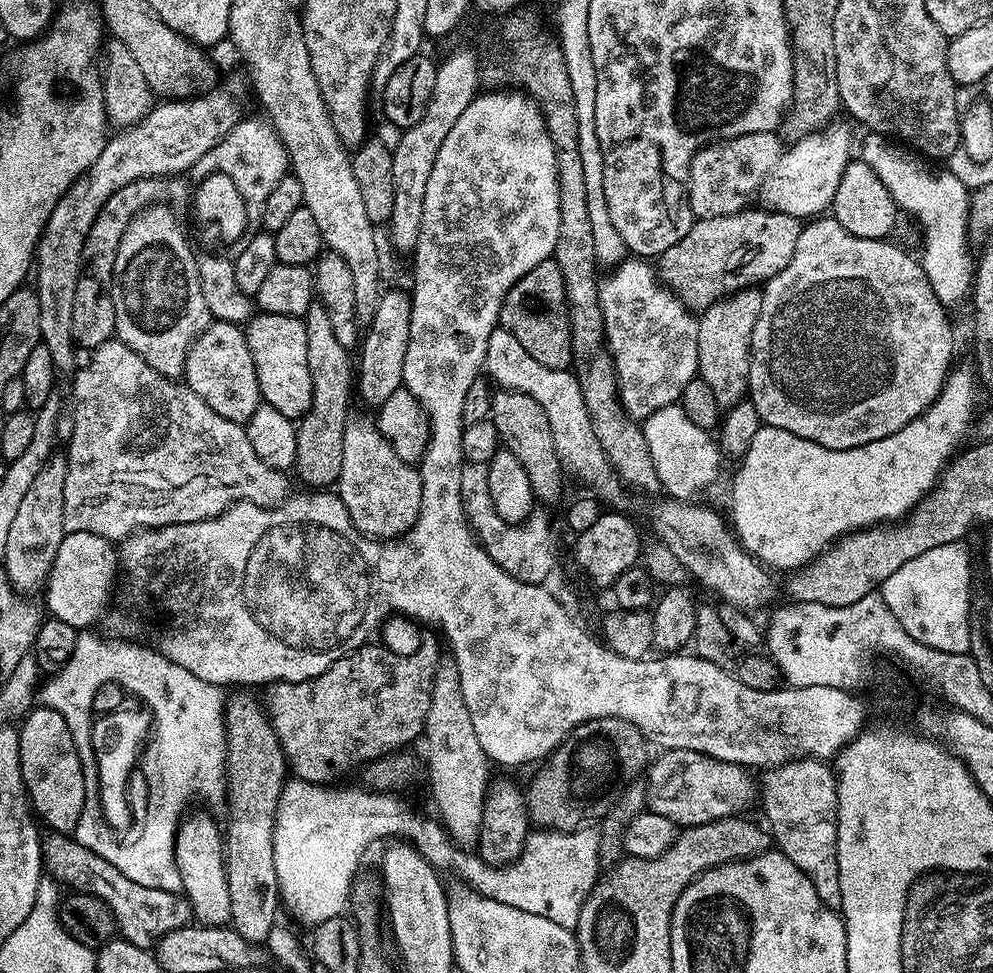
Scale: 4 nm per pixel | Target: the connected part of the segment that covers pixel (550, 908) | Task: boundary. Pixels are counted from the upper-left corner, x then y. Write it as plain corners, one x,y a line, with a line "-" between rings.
584,826
575,832
533,831
520,851
520,857
499,866
486,864
483,860
476,864
480,856
470,854
468,876
480,884
480,890
484,888
481,894
490,899
538,914
559,926
575,929
582,906
602,872
600,836
592,828
595,827

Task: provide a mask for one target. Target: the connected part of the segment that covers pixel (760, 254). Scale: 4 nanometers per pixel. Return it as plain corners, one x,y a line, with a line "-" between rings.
767,210
748,211
697,219
682,242
674,242
670,250
658,257
660,284
681,300
685,308
703,310
733,292
763,285
794,258
801,217

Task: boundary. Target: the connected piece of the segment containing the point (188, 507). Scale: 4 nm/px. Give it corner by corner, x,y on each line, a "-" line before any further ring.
115,338
97,346
89,356
92,357
89,358
88,365
77,374
76,381
72,384
76,409
72,412
72,437
69,438
68,450
66,449
68,462
68,473
65,478
66,532
89,532
105,536
108,541
114,542
118,536
127,537
129,533
139,528
160,528
167,524
208,520
209,517
224,512
229,505
239,502
274,506
289,493
288,480
284,477
287,475
281,469
266,466
266,462
262,462
262,458
254,454
254,446
250,446
247,427
215,412
201,396
188,389
187,383
177,382
173,377
159,372
130,346

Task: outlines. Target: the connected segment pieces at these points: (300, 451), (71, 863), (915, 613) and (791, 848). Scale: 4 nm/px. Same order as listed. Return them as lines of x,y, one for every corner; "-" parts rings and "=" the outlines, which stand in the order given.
313,302
304,313
306,326
306,362
310,362
310,378
312,379
312,405
305,416
300,417
296,424
296,462
294,472
297,472
312,490
328,490
339,481
342,474
342,454
344,453
344,434
349,427
348,403
354,392
354,360
351,360
349,349
338,342
330,323
330,314
318,302
=
53,830
43,837
42,864
47,875
65,889
97,896
112,911
112,919
116,921
119,935
123,939
139,948
152,950
161,938
169,936
171,932
177,932
189,923
187,920
190,920
190,906
183,897
180,899
180,896
173,892
132,881
106,858
100,856
95,847
87,848
72,839
76,838
=
957,542
936,546
910,559
904,566
894,570
880,585
882,598
898,618
902,630
910,634
919,644
930,646
939,652
946,654
965,654
970,649
970,634
972,630
972,560
968,557
967,543
=
793,758
767,769
763,773
764,810
772,826
771,839
779,851
811,878
824,905
836,910
842,898
836,857
838,794
835,771
824,764
820,758

